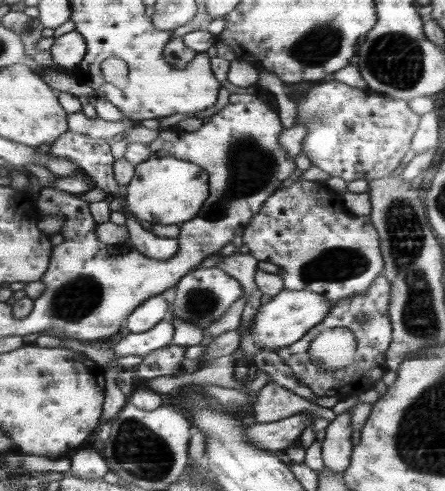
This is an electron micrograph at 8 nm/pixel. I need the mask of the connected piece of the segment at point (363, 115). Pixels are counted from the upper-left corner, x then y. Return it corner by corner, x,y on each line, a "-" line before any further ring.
335,79
333,82
317,84
307,92
300,90
300,96
295,102
296,122
305,125
307,129
307,137
303,140
300,152
323,172
327,172
331,177
339,176
347,183
353,180
371,181
389,176
400,165
401,158
407,154
409,140
416,134
419,124
419,116
409,110
406,99
389,98
368,88
353,88

